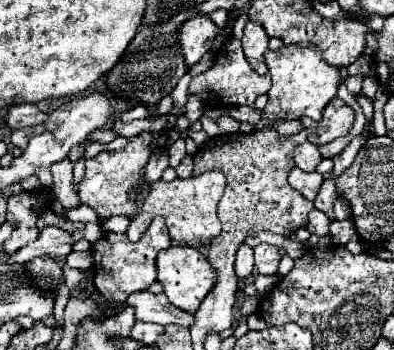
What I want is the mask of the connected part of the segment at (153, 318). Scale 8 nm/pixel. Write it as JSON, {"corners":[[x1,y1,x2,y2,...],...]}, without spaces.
{"corners":[[149,291,133,293,125,305,133,307,135,317,141,321,151,321,151,323,159,323,159,325,175,323,175,325,183,325,183,327,189,327,195,321,193,313,187,313,187,311,175,307,163,293,161,295,153,295]]}

